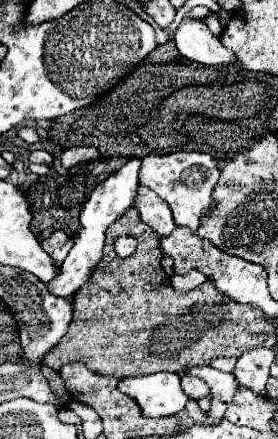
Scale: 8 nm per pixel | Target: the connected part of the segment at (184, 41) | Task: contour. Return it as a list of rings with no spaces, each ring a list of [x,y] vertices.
[[[184,17],[174,33],[174,43],[182,57],[202,65],[238,65],[238,57],[210,33],[206,23]]]

